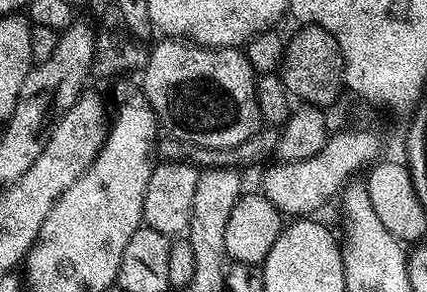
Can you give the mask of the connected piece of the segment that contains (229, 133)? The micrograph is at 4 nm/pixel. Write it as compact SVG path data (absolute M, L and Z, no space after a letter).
M163 39L160 45L152 44L147 55L147 65L141 71L143 77L142 96L146 97L147 104L154 111L158 124L168 129L170 136L177 141L186 141L188 145L200 145L201 147L209 147L210 149L220 149L221 147L237 147L237 143L245 143L245 139L249 139L259 128L261 122L259 120L259 108L257 107L257 91L255 83L257 74L254 67L249 63L246 52L240 51L238 48L230 49L213 49L188 43L183 39Z

